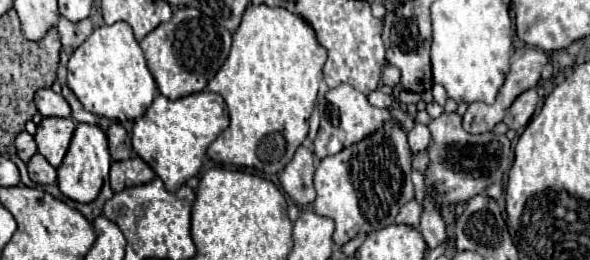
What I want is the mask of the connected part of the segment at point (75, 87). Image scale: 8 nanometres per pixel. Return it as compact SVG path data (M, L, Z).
M126 22L96 28L90 38L78 46L68 62L68 86L82 106L112 122L140 118L156 96L156 82L146 68L144 52Z

